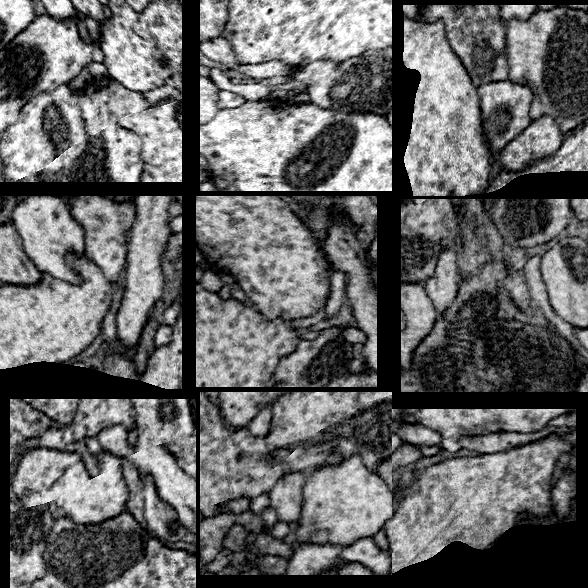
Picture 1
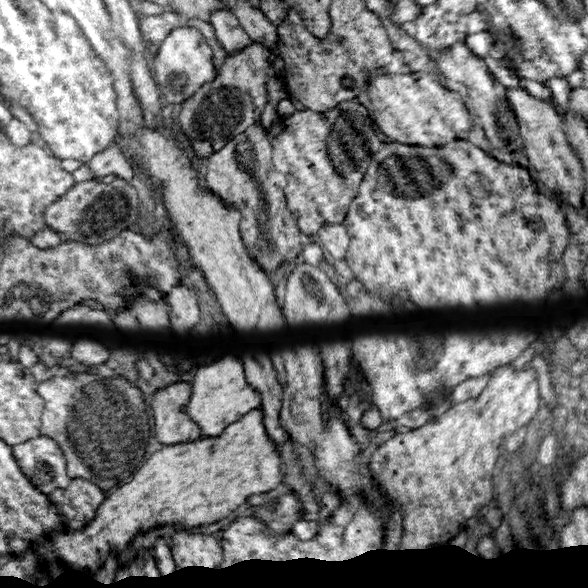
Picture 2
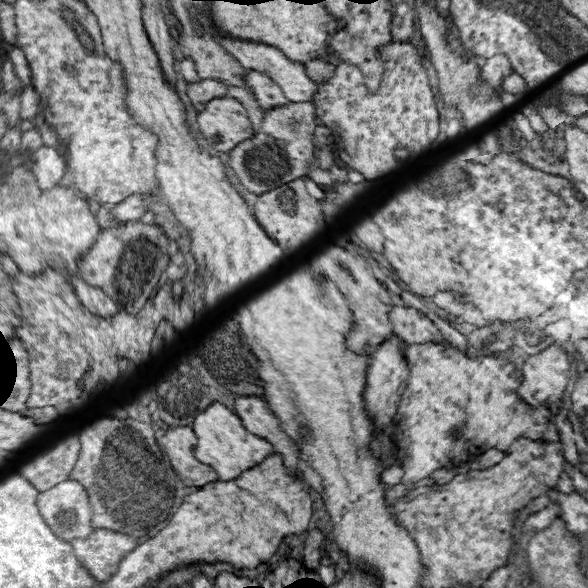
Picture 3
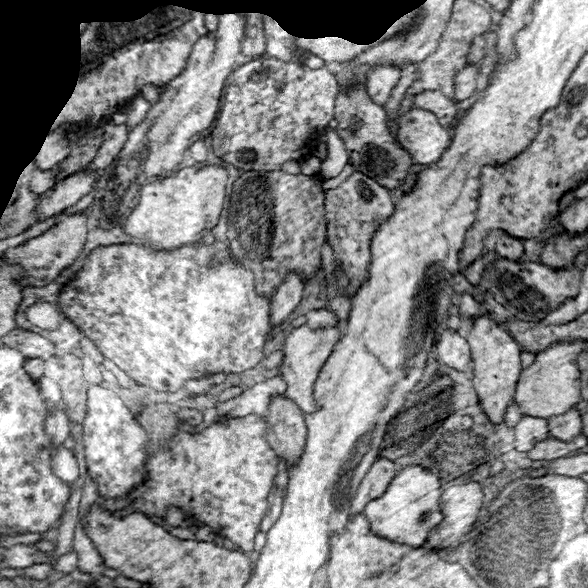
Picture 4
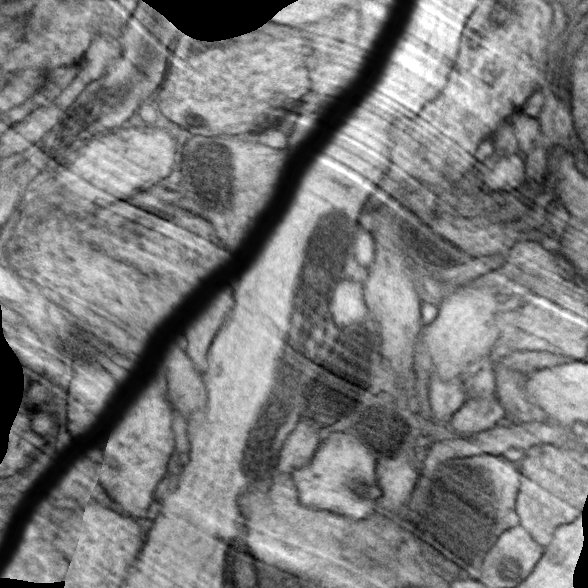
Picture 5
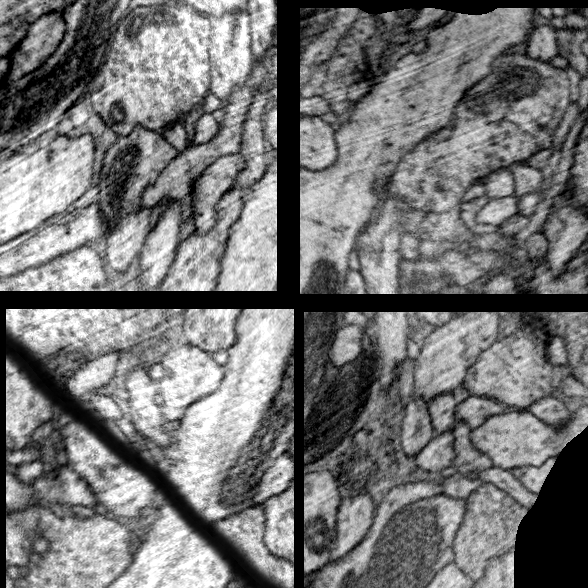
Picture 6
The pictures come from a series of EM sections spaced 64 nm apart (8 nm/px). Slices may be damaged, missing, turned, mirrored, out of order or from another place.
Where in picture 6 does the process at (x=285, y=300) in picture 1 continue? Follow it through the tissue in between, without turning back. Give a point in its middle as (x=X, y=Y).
(x=508, y=116)

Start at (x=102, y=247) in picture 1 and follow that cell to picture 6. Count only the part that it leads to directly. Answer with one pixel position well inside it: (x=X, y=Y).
(x=276, y=478)

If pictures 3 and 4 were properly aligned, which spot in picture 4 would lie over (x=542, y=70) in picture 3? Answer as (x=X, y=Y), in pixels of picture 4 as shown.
(x=103, y=94)

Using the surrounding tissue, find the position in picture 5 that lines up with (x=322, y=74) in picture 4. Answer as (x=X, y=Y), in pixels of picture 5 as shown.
(x=290, y=43)

